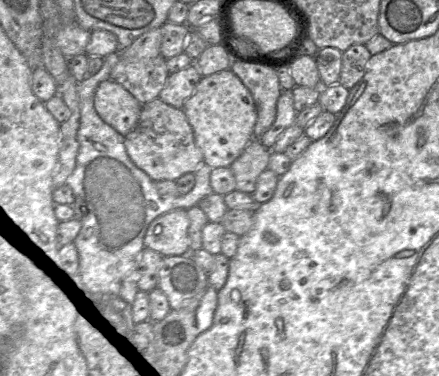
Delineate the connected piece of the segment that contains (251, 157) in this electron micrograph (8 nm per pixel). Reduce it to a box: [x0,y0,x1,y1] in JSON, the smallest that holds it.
[230,139,271,193]

